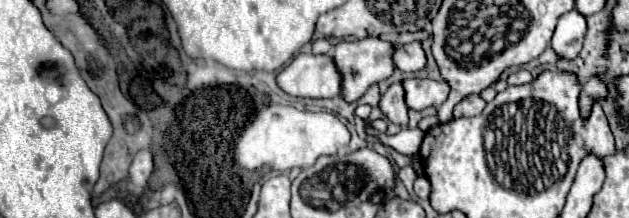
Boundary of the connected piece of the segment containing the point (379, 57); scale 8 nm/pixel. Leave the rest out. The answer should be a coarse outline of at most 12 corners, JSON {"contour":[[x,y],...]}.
{"contour":[[384,38],[336,44],[342,94],[358,100],[386,80],[394,42]]}

